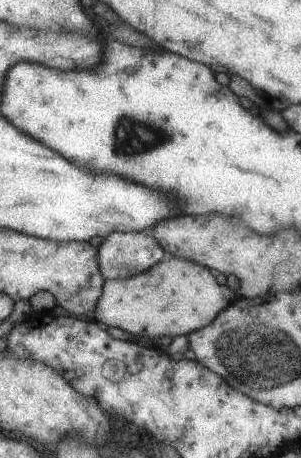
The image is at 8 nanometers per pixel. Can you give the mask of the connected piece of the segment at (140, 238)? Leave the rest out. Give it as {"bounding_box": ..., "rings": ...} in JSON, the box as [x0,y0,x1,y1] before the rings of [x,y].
{"bounding_box":[97,232,166,281],"rings":[[[112,232],[103,237],[97,251],[105,281],[131,278],[166,257],[158,241],[144,232]]]}

